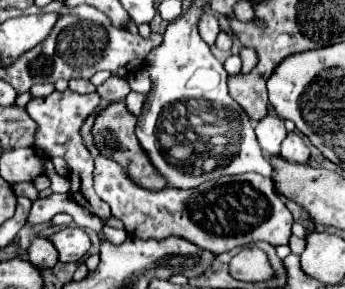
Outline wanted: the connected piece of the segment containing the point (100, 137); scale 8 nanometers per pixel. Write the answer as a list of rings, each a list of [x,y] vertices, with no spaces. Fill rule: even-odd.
[[[112,102],[96,114],[96,122],[92,126],[94,144],[102,156],[108,156],[108,160],[116,160],[116,164],[120,164],[128,172],[128,178],[134,184],[140,184],[140,188],[150,190],[150,192],[160,192],[162,188],[166,188],[166,182],[150,164],[146,152],[142,150],[142,146],[134,134],[134,128],[136,128],[136,118],[128,112],[126,104],[124,102]]]

